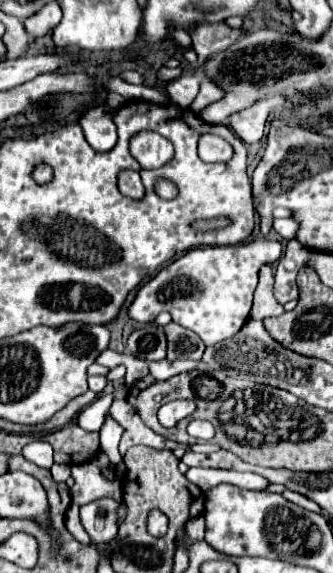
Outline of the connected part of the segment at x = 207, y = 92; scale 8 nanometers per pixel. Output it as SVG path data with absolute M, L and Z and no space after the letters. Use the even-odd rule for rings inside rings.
M199 71L199 77L201 77L201 91L199 91L197 99L195 99L193 105L191 105L191 109L193 109L195 113L199 113L203 107L207 107L207 105L219 101L221 95L223 95L223 91L215 85L215 81L207 79L207 75L203 75L203 71Z

